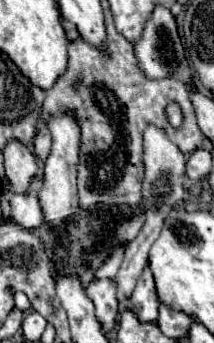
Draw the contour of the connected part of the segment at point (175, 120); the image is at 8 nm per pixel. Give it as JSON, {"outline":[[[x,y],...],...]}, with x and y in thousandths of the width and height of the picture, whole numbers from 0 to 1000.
{"outline":[[[790,303],[780,309],[780,344],[790,344],[790,362],[808,367],[808,373],[846,373],[846,362],[855,362],[855,327],[846,327],[846,315],[836,315],[836,303]]]}

